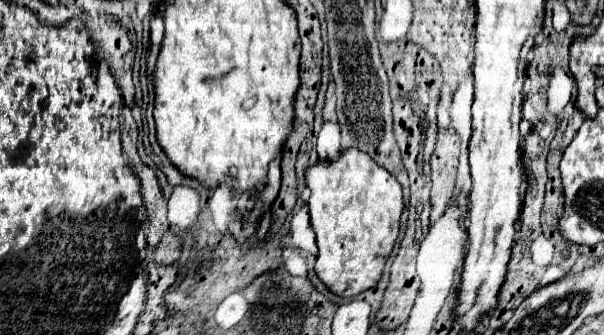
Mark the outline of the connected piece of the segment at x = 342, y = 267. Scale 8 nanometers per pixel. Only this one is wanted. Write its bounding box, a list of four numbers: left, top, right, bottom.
[306,150,404,296]

